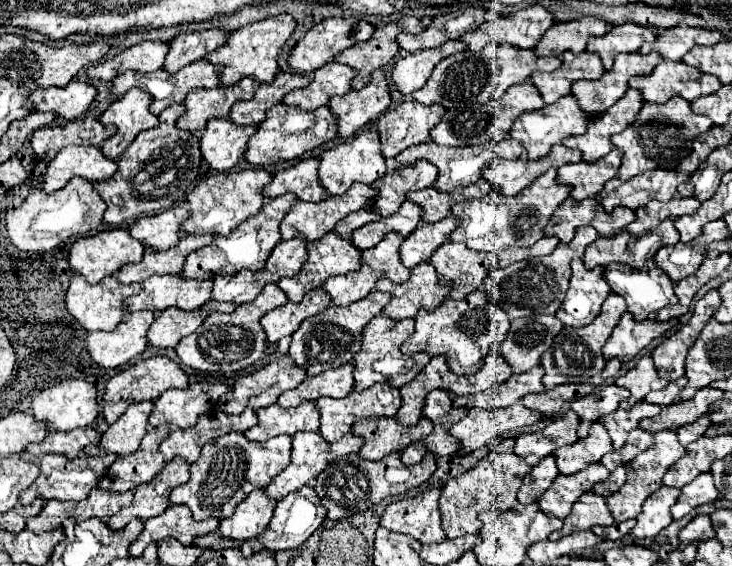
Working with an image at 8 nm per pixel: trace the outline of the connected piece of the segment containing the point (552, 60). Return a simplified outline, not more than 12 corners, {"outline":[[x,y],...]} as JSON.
{"outline":[[537,57],[537,71],[559,69],[561,59]]}

